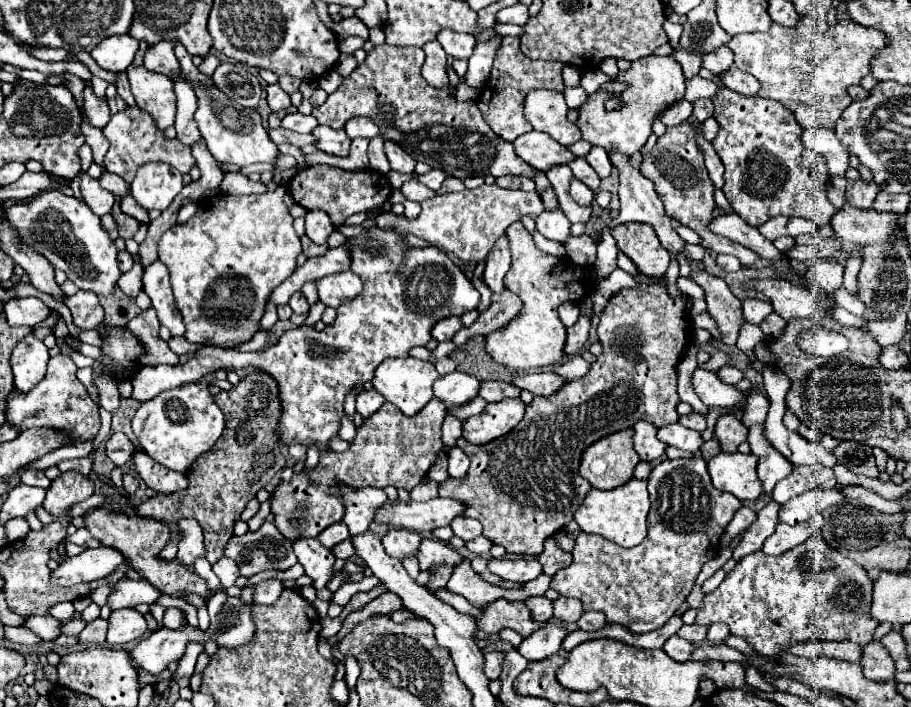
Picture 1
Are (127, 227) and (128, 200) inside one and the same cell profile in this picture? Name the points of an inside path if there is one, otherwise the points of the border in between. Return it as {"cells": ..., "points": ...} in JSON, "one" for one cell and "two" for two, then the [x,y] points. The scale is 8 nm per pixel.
{"cells":"two","points":[[120,204],[121,210],[123,210],[123,212],[125,212],[128,216],[132,216],[132,218],[138,220],[140,224]]}

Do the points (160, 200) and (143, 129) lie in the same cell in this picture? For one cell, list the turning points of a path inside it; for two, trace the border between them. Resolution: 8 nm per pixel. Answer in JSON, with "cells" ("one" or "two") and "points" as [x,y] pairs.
{"cells":"two","points":[[130,185],[137,175],[137,170],[151,162],[166,162],[177,168],[183,175]]}

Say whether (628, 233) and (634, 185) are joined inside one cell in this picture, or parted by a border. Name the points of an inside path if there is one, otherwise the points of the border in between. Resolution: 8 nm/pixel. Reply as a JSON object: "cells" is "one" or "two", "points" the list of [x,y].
{"cells":"two","points":[[612,227],[629,222],[648,224],[655,229],[661,244],[668,251],[672,252]]}

